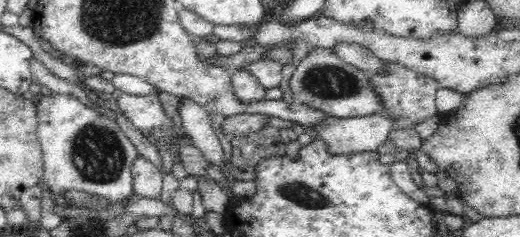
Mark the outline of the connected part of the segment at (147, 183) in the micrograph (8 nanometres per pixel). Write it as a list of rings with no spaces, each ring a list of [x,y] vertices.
[[[138,156],[132,167],[133,193],[136,196],[160,200],[162,174],[148,160]]]

